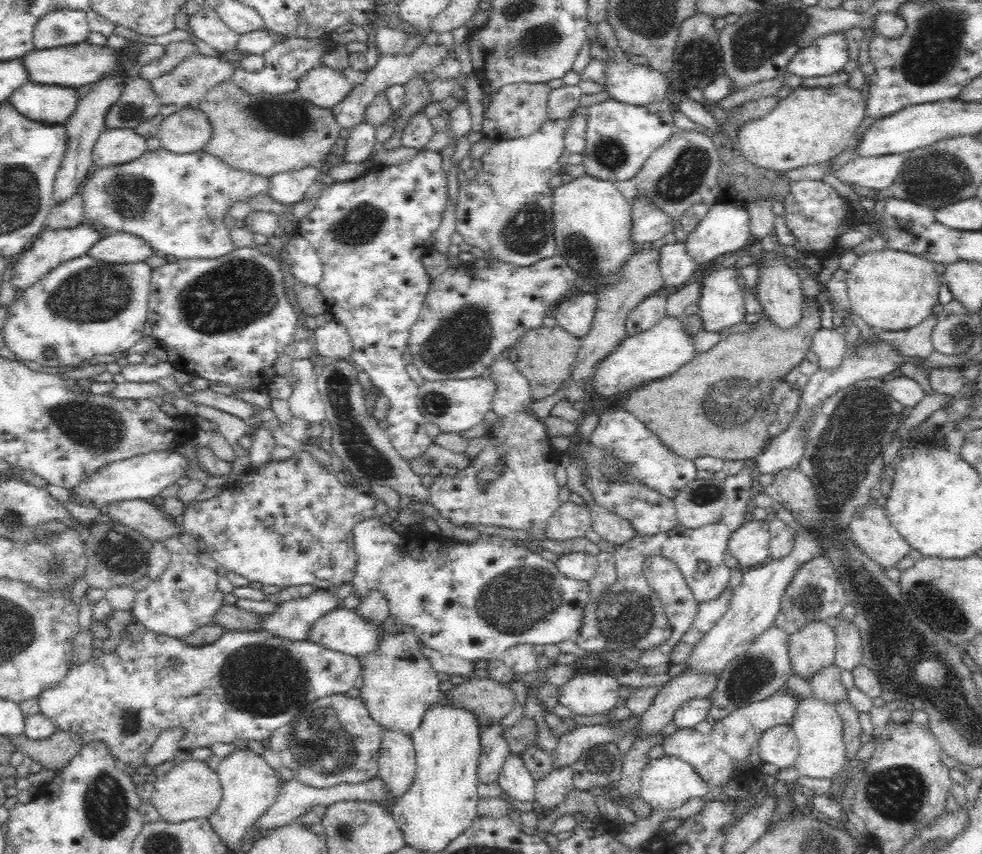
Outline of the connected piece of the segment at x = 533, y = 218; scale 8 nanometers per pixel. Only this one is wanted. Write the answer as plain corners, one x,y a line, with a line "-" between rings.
546,121
540,127
539,131
533,132
530,136
525,136
524,138
517,138
514,140
498,141
494,143
488,150
487,153
483,154
481,158
483,160
482,168
477,170
477,175
473,180
461,181
461,187
459,188
457,203
457,232
464,237
464,247
478,247
482,251
488,252
493,260
501,261
504,263
512,264
516,267
531,266
544,258
549,258
557,254
557,247
554,241
553,229
552,229
552,210
551,210
551,188
548,183
551,178
560,174
560,166
558,164
558,158
561,156
563,146
562,146
562,132
566,128
568,121

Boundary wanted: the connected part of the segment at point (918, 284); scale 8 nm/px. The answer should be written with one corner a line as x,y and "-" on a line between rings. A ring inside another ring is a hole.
885,247
880,252
866,252
856,260
848,271
846,295
849,310
861,316
871,328
898,332
910,329
934,313
939,286
932,261

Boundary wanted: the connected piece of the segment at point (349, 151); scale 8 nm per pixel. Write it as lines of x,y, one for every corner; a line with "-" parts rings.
361,122
345,132
346,145
342,160
346,162
361,163
372,158
374,140
374,127
368,123

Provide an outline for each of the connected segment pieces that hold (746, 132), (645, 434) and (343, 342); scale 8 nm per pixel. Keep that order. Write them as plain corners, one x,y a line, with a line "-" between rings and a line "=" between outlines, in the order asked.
846,83
830,88
814,86
794,89
786,98
778,100
764,118
749,122
739,130
740,153
758,168
786,172
830,160
852,146
856,128
864,120
866,97
864,88
850,88
=
624,409
606,411
599,416
599,423
591,434
591,442
596,446
621,452
623,458
630,463
632,475
642,483
648,485
667,496
674,498
690,482
697,480
696,465
693,459
685,459
670,450
643,422
631,412
=
331,320
320,326
313,333
313,345
322,356
328,356
335,359
348,359
351,348
351,341
346,330

